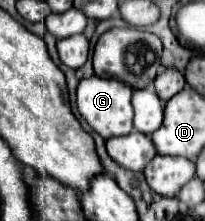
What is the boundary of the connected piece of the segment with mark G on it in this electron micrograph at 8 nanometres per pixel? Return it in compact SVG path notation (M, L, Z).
M92 76L92 78L80 80L76 90L76 106L82 118L92 126L92 130L104 136L104 140L108 140L112 136L126 136L132 132L134 112L132 112L130 96L132 96L132 88L126 86L124 82Z

